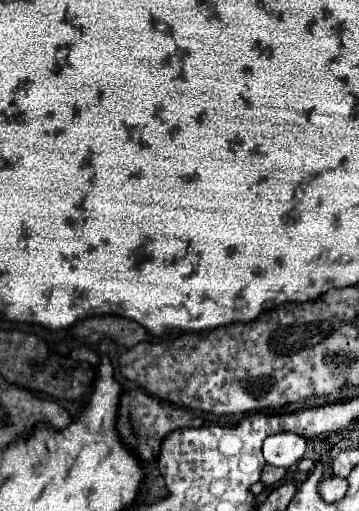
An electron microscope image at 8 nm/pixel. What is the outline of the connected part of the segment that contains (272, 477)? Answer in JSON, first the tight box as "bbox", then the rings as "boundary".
{"bbox":[261,466,287,486],"boundary":[[[265,466],[263,468],[263,474],[261,474],[261,482],[265,484],[265,486],[273,486],[273,484],[277,484],[277,482],[281,482],[283,478],[285,478],[285,472],[287,470],[283,470],[283,468],[277,468],[277,466]]]}

